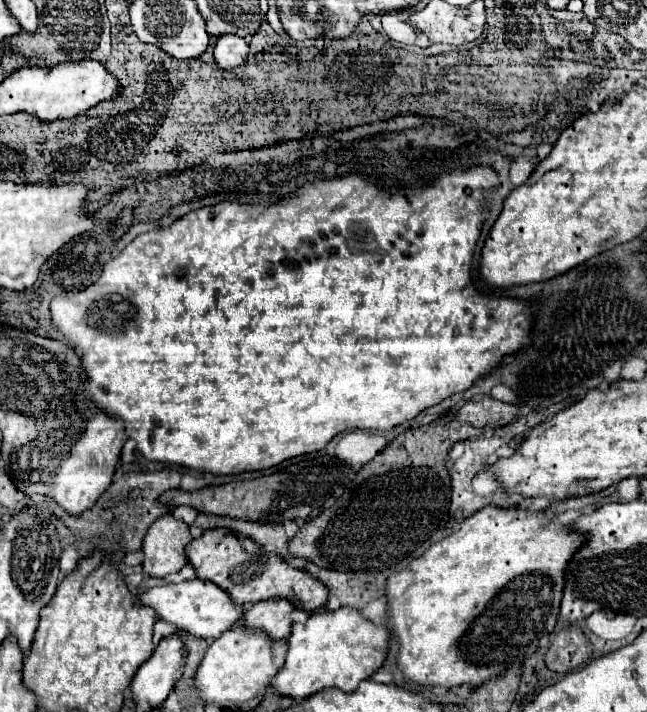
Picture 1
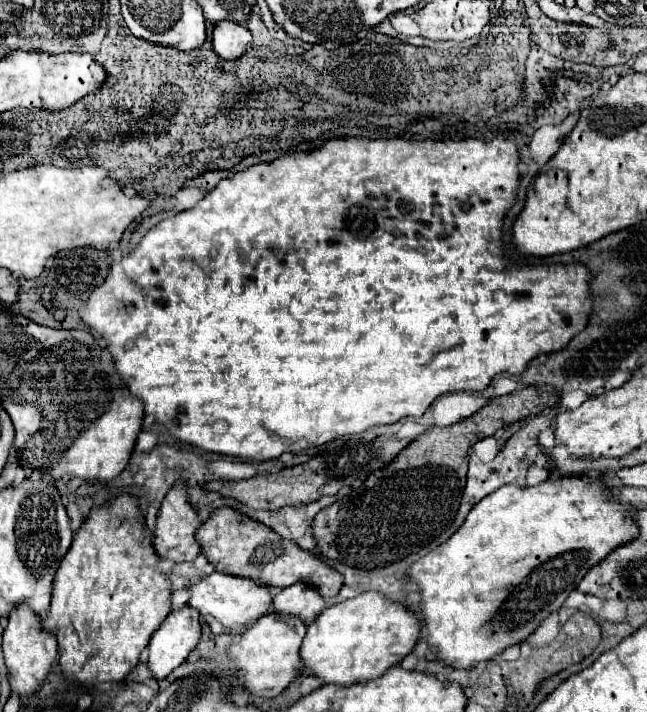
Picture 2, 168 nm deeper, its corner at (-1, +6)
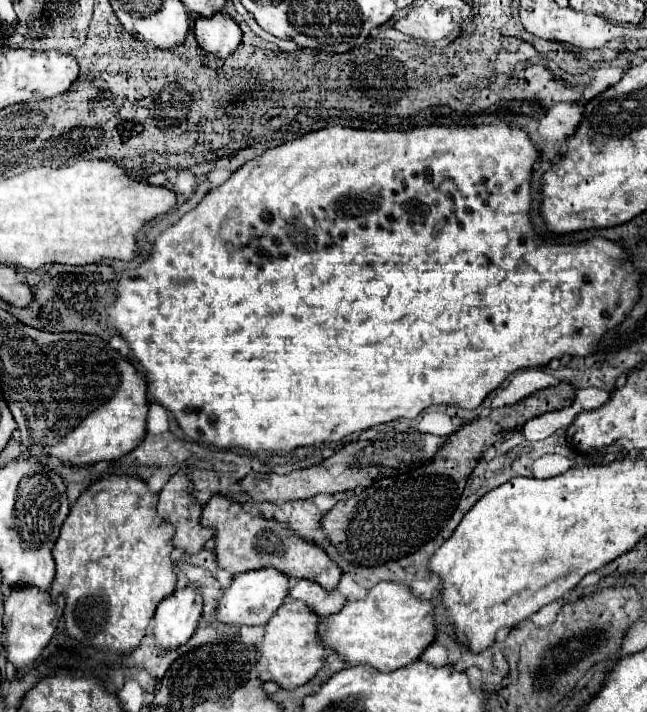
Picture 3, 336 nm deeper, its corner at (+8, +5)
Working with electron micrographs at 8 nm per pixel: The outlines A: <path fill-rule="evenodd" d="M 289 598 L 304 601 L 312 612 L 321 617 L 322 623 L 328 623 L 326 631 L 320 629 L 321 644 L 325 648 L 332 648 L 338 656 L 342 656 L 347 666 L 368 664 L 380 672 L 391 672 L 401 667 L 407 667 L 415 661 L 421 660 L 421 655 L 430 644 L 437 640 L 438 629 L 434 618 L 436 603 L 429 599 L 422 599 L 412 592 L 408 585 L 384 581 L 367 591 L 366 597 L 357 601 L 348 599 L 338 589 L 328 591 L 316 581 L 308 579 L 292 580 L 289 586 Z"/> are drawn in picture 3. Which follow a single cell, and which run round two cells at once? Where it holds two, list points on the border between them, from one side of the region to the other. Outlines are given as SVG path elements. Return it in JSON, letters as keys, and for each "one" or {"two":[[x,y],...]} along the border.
{"A":{"two":[[348,601],[337,612],[322,619]]}}

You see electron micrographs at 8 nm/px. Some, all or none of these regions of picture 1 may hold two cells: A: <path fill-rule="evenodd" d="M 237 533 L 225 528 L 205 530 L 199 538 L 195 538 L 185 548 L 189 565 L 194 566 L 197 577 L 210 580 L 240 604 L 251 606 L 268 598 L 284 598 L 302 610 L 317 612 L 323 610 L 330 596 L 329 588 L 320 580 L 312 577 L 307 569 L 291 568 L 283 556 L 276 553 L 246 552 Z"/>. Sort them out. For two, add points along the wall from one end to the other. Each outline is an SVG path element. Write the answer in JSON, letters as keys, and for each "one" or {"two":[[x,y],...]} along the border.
{"A":"one"}

